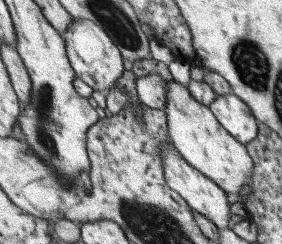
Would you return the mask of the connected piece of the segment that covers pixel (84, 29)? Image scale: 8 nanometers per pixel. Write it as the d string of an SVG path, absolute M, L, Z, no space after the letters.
M74 17L72 26L63 33L63 36L68 44L68 55L73 69L76 70L76 75L95 90L105 94L110 92L125 73L124 56L112 36L109 36L109 33L101 28L101 25L95 24L92 20L76 17Z

